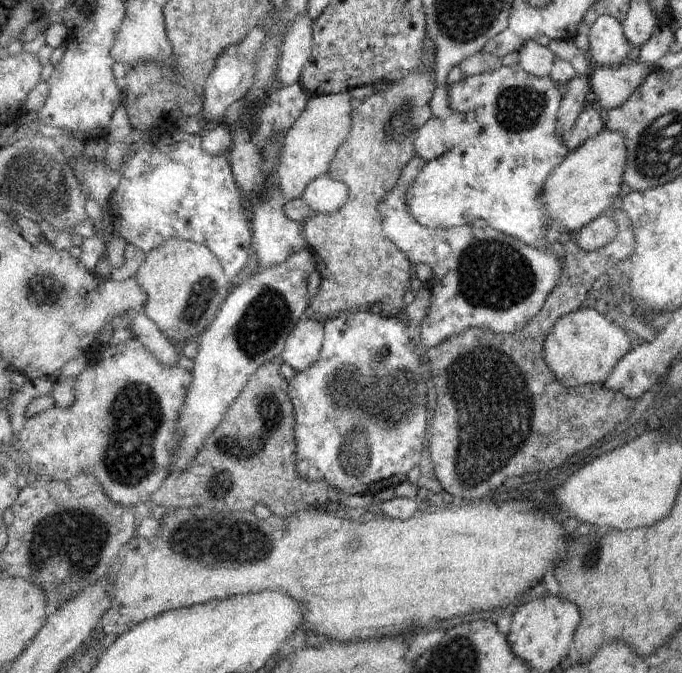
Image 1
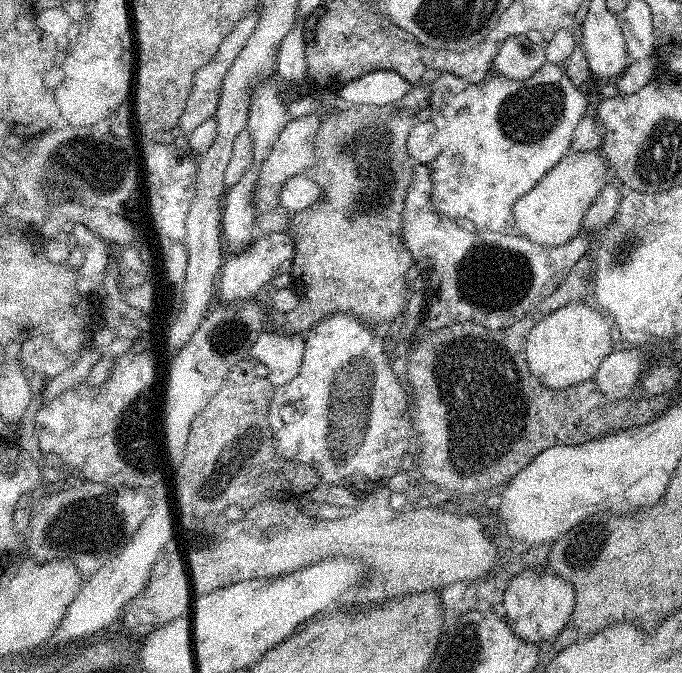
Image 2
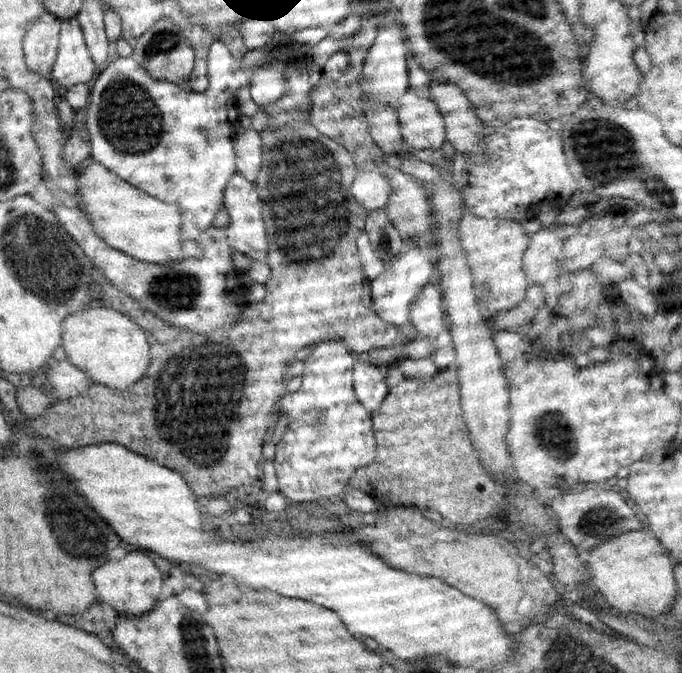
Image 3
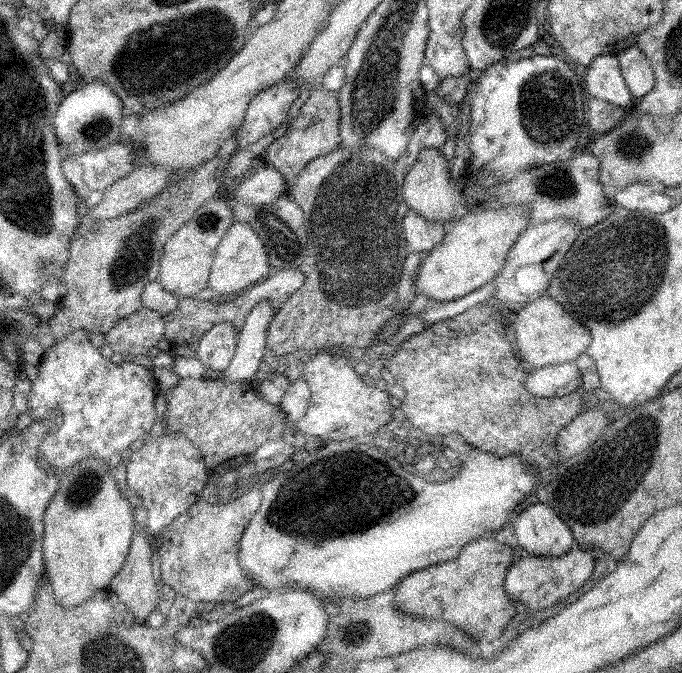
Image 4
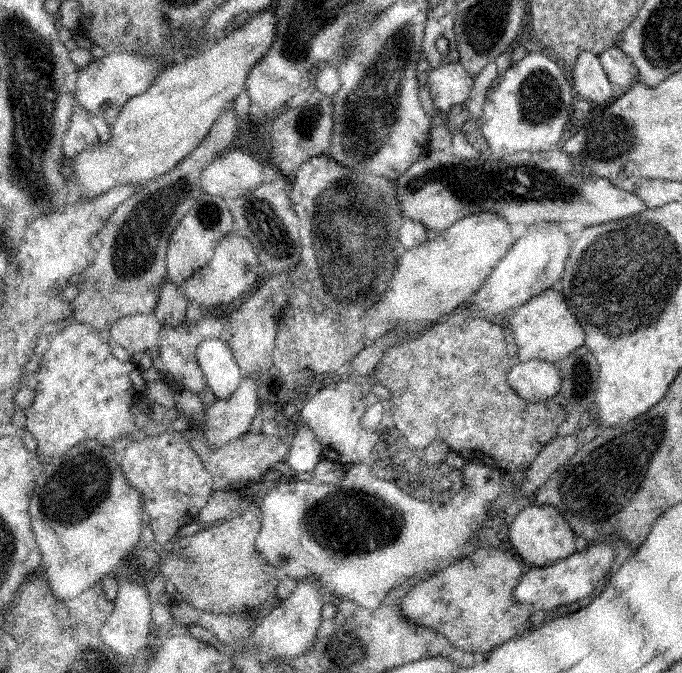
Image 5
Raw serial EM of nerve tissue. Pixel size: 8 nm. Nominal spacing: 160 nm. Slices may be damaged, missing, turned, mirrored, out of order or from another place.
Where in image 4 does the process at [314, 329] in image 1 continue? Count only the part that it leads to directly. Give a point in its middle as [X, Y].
[296, 401]

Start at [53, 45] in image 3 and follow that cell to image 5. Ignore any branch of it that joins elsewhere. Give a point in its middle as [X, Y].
[621, 68]

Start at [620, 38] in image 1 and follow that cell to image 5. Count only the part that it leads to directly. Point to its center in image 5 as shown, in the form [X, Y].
[590, 78]

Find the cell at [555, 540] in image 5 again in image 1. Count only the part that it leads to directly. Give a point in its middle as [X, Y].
[543, 631]

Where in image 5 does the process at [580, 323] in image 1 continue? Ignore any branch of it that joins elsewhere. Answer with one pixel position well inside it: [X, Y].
[546, 331]

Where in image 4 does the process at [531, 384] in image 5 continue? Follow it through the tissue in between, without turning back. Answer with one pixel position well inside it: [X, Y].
[546, 382]

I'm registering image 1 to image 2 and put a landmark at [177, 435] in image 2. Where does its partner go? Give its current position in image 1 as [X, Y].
[203, 431]

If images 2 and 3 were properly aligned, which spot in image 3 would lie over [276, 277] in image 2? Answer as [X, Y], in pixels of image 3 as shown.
[382, 281]

